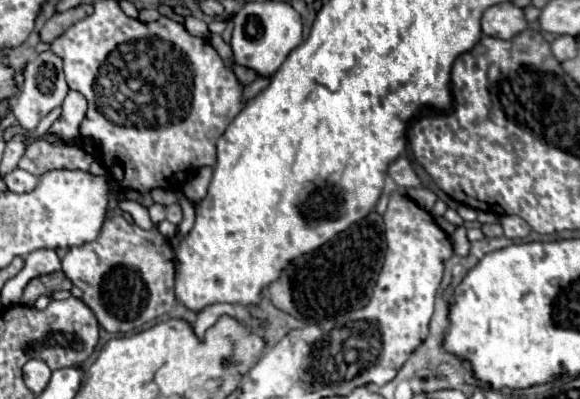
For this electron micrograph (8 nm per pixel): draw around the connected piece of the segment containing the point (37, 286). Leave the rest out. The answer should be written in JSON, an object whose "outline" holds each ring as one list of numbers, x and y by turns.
{"outline":[[57,271,57,273,51,273,51,275,43,275,43,277,39,277,39,279,33,279,33,281,25,287,21,303,31,307,31,305,35,305,35,301,37,301,39,295,49,295,49,293,53,293,53,291,57,291,57,289,67,289,67,291,71,291,71,287,73,287,73,283,65,277,63,271]]}

